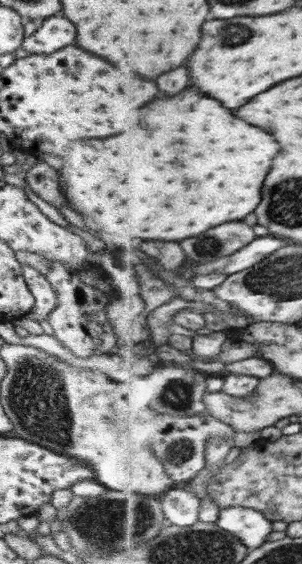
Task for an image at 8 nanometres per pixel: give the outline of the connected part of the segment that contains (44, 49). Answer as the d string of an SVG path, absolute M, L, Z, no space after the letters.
M50 16L39 24L34 34L23 38L21 48L32 54L52 54L62 46L72 44L74 40L74 26L66 18Z

